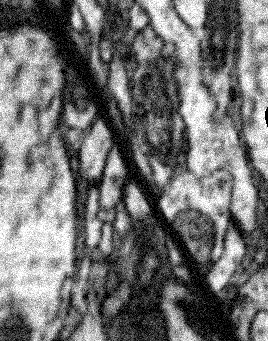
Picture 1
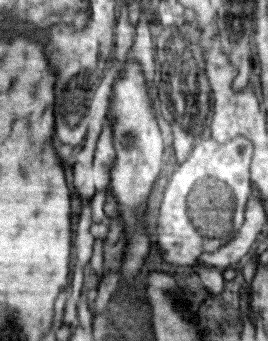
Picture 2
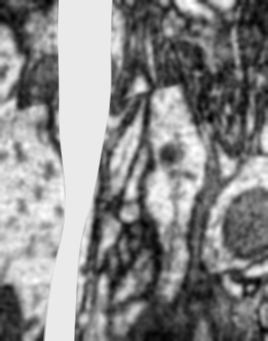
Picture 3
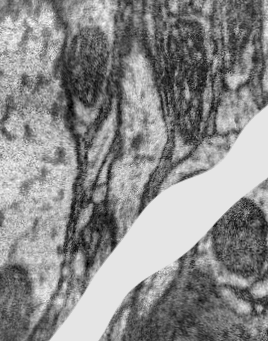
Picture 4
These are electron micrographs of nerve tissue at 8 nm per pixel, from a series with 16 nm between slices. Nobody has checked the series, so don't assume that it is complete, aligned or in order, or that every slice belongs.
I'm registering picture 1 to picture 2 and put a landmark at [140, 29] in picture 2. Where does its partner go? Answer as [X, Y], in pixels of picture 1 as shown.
[113, 66]

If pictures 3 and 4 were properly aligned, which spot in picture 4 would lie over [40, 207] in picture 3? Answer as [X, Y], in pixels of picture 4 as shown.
[43, 190]

